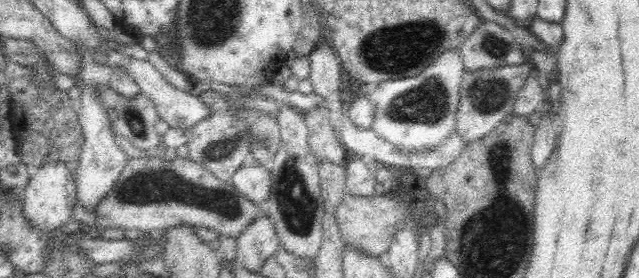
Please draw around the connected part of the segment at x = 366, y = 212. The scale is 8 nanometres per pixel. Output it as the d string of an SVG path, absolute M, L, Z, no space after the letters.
M346 192L341 202L335 207L334 215L346 246L361 250L363 254L369 256L383 258L389 250L396 228L407 221L407 216L410 215L407 213L408 208L409 205L400 205L398 199L390 196L388 192L382 196L370 197Z

